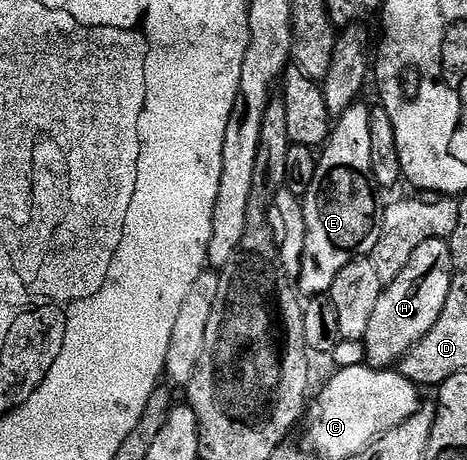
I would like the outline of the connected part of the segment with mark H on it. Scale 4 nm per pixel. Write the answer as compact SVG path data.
M427 238L416 243L405 266L397 272L394 279L380 289L379 298L373 304L367 331L361 343L367 349L366 361L376 368L391 368L406 354L412 343L421 338L433 326L441 308L445 304L449 284L451 283L451 252L448 243L441 238Z

